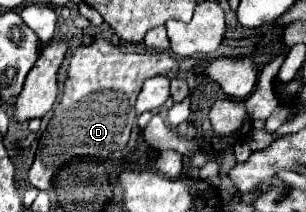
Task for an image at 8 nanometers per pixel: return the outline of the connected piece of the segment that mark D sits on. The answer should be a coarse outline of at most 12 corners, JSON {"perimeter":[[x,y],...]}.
{"perimeter":[[104,38],[70,58],[30,184],[48,190],[72,156],[126,146],[142,82],[170,52]]}

